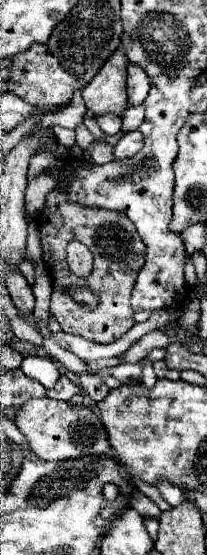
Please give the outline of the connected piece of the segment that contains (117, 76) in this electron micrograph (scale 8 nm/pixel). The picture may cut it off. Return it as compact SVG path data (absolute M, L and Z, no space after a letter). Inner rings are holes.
M116 50L92 78L92 82L82 90L84 104L92 116L122 116L122 112L128 108L126 62L128 58L124 52Z

